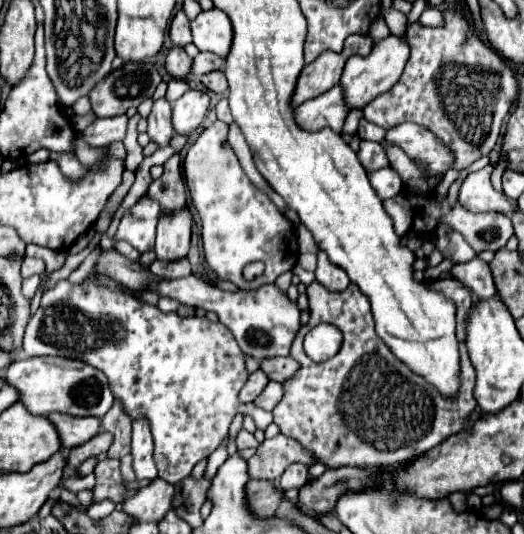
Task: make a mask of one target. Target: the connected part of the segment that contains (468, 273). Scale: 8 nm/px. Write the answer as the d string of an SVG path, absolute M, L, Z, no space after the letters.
M472 258L470 262L464 262L462 266L454 266L452 274L456 274L466 286L470 286L470 290L478 298L490 298L496 292L490 266L488 262L480 258Z

